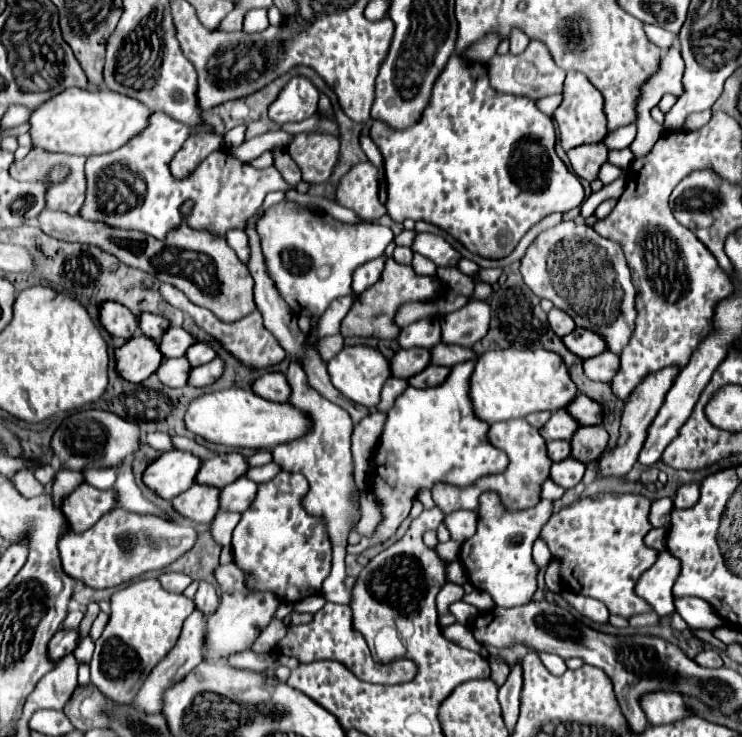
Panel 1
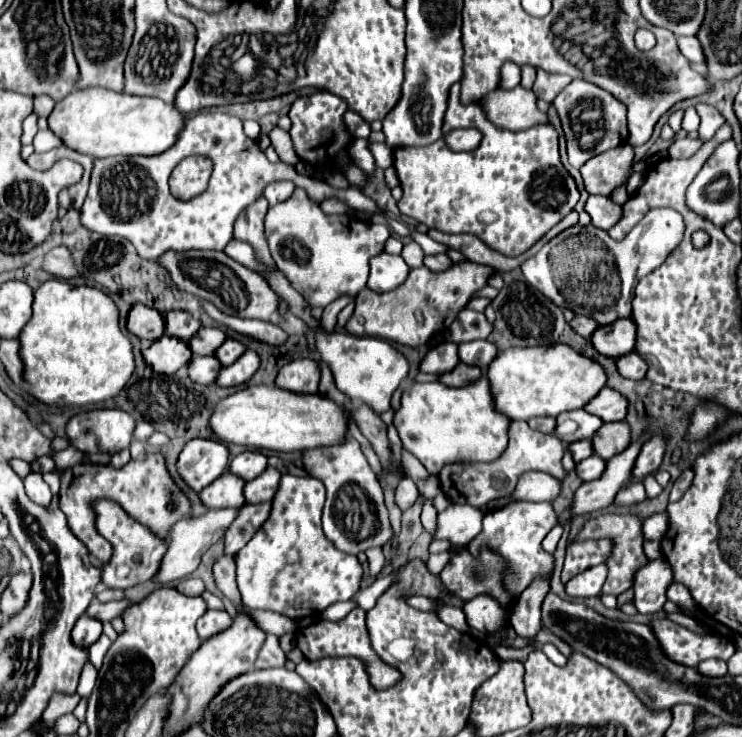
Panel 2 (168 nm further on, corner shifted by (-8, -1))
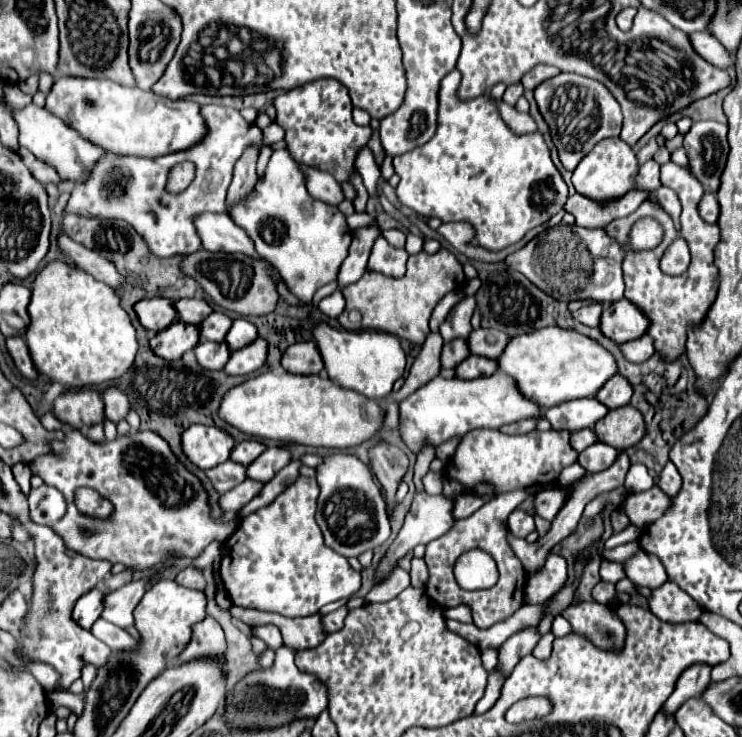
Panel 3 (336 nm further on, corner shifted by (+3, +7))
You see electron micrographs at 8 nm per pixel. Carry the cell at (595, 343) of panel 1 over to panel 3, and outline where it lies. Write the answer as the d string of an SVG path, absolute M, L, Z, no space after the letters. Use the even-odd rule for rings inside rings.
M628 299L608 305L602 313L602 333L616 343L626 343L642 337L650 327L650 319Z

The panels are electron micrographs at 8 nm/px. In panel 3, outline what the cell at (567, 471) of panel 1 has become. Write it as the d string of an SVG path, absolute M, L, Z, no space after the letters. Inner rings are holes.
M594 443L590 445L588 449L584 449L578 457L578 463L588 471L588 473L594 473L594 471L604 471L608 469L616 457L620 455L622 451L612 447L612 445L606 445L606 443Z

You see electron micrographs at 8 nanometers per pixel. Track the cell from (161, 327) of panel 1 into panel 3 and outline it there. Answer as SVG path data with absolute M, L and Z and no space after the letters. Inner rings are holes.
M180 299L174 303L176 311L178 311L178 319L198 325L200 321L204 321L204 317L208 317L212 313L212 307L204 301L204 299Z

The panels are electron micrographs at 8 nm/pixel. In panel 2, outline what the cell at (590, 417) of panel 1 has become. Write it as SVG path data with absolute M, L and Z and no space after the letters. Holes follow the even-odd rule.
M603 387L585 407L585 411L595 413L601 421L623 421L625 413L627 413L627 399L617 393L615 389Z

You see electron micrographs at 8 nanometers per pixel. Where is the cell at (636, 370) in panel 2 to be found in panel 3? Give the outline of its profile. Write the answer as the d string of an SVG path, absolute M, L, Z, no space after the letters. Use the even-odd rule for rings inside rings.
M642 335L640 339L622 343L620 347L622 347L624 357L626 357L630 363L642 363L642 361L646 361L648 357L654 355L654 341L652 341L650 335Z

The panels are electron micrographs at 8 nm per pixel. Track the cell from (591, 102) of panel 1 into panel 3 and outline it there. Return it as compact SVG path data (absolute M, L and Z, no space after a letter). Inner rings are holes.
M558 73L556 77L540 83L534 89L534 99L544 121L550 127L552 143L558 149L564 169L574 171L576 165L592 151L592 147L606 139L620 135L622 129L622 111L612 93L598 81L576 75L576 73Z

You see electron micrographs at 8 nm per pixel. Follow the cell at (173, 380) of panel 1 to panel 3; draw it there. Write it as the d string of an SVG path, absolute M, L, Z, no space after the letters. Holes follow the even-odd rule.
M204 341L194 351L198 357L198 363L206 369L224 369L224 365L230 359L230 349L228 345L224 345L224 341L222 343Z

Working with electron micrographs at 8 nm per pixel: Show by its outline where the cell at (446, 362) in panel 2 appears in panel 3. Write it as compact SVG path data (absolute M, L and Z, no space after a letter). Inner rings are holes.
M456 339L450 343L444 343L442 349L442 367L444 369L454 369L458 367L466 357L468 357L468 343L466 339Z

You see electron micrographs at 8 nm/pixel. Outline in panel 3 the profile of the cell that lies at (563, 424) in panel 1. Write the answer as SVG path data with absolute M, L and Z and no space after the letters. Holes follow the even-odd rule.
M594 397L586 399L574 399L566 401L562 405L556 405L544 413L544 417L552 423L554 429L568 429L578 431L586 427L594 427L596 421L600 421L610 409L600 403Z

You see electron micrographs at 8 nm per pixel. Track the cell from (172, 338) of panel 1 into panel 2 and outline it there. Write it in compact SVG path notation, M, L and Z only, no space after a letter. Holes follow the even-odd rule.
M201 327L195 337L189 341L189 349L193 355L213 355L215 349L225 341L225 333L215 327Z

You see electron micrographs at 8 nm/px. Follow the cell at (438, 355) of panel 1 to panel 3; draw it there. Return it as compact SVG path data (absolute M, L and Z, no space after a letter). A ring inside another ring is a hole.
M478 329L478 331L472 331L468 337L470 353L490 357L490 359L500 357L500 353L504 351L504 345L508 345L508 341L510 341L510 335L502 333L498 329Z

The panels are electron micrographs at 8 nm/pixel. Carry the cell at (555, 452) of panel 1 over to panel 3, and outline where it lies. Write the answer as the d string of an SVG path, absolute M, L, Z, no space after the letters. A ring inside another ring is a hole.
M580 429L580 431L572 433L572 439L570 439L570 443L576 451L584 451L586 447L594 445L596 441L598 441L598 437L596 437L594 429Z

